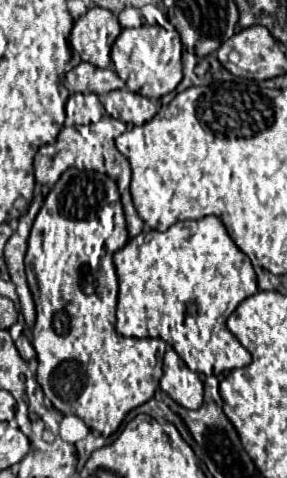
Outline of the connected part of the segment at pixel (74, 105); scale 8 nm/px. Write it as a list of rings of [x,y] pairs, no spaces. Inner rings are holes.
[[[94,93],[72,94],[65,106],[66,118],[64,127],[79,125],[89,126],[99,122],[104,116],[108,115],[102,106],[98,95]]]

